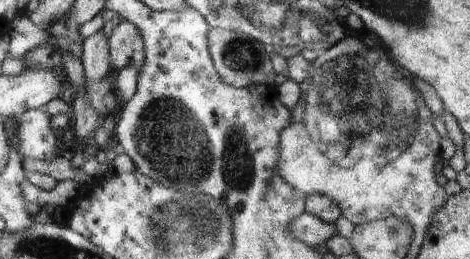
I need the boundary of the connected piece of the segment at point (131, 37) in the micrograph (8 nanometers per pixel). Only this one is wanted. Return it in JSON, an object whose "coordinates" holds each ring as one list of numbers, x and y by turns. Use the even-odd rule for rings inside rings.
{"coordinates":[[124,20,114,27,109,37,109,52,114,71,131,65,138,68,138,74,140,74,140,68,145,60,144,42,134,24]]}

